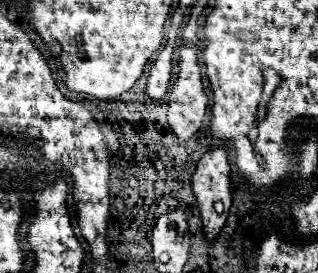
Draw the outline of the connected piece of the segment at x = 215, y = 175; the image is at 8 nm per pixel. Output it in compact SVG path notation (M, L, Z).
M218 147L210 149L196 167L192 177L192 189L198 199L204 231L208 239L214 239L226 223L232 205L232 169L228 151Z

